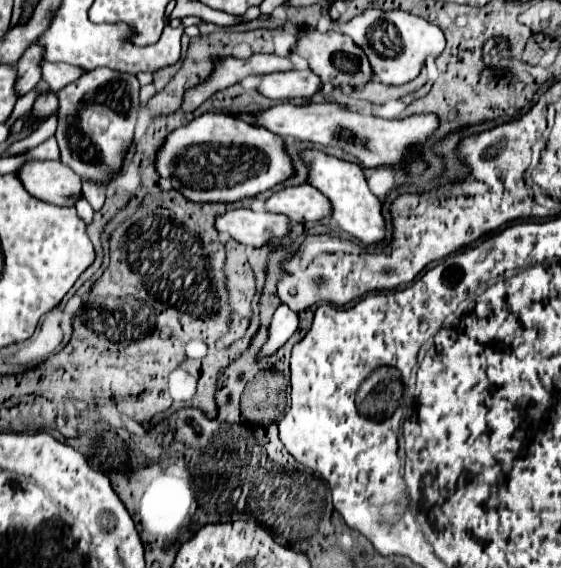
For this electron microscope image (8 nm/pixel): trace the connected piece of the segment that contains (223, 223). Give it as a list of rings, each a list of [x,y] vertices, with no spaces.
[[[232,209],[232,211],[226,211],[222,215],[216,215],[214,227],[216,227],[218,233],[230,235],[232,239],[236,239],[242,245],[262,247],[262,245],[268,245],[270,241],[282,241],[286,237],[286,233],[288,233],[288,217],[280,217],[280,215],[268,213],[268,211],[254,213],[250,209]]]

